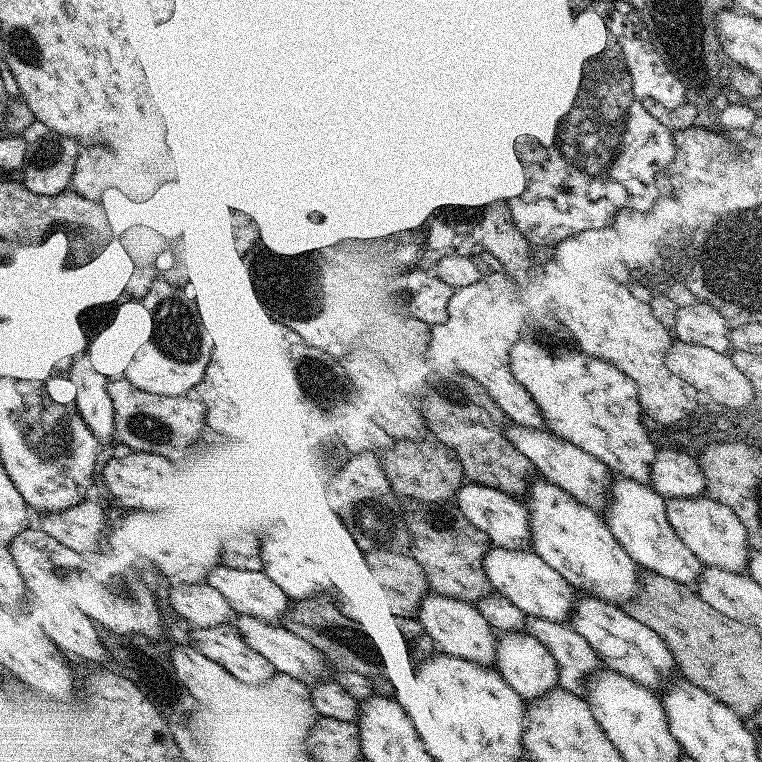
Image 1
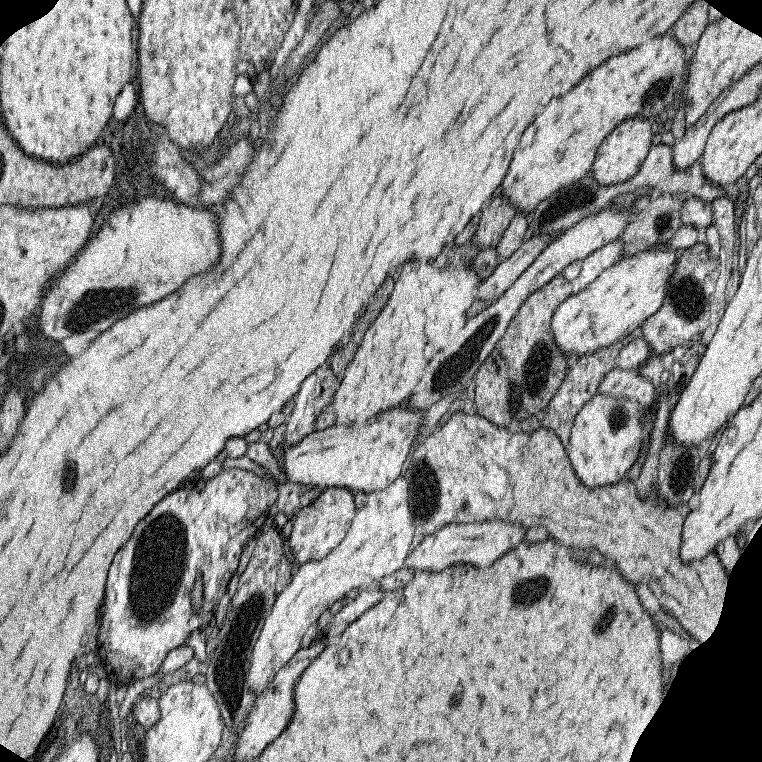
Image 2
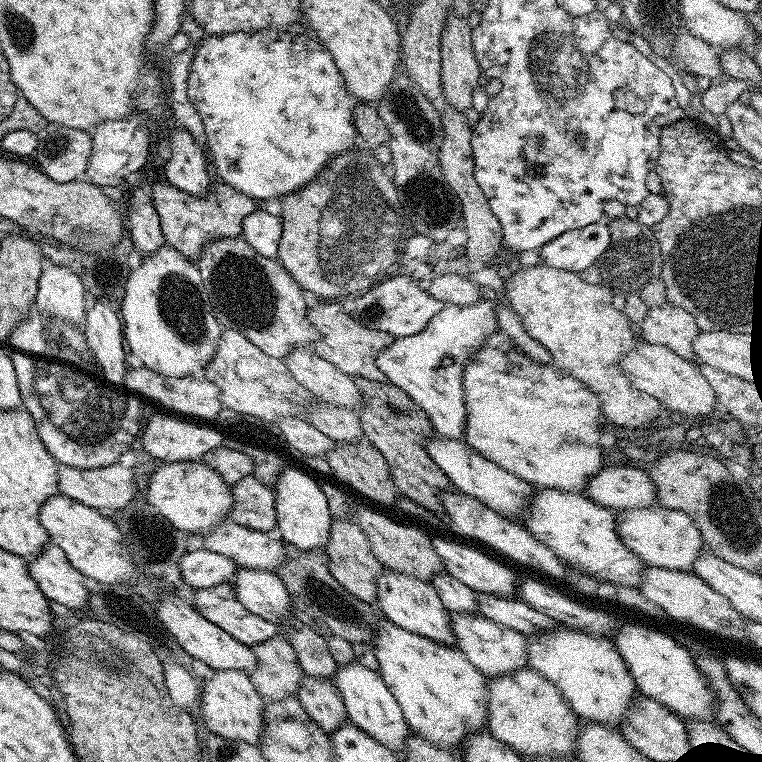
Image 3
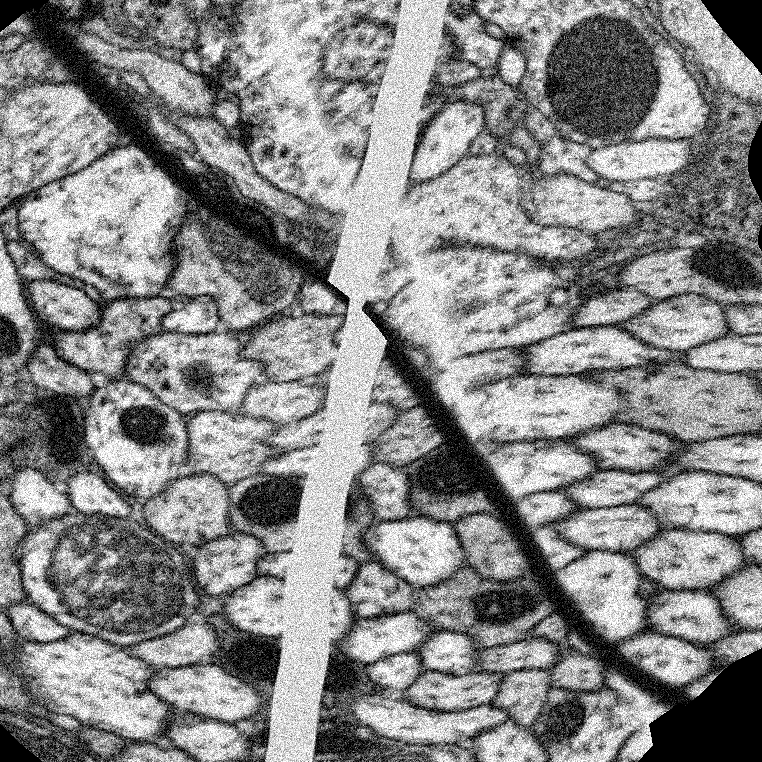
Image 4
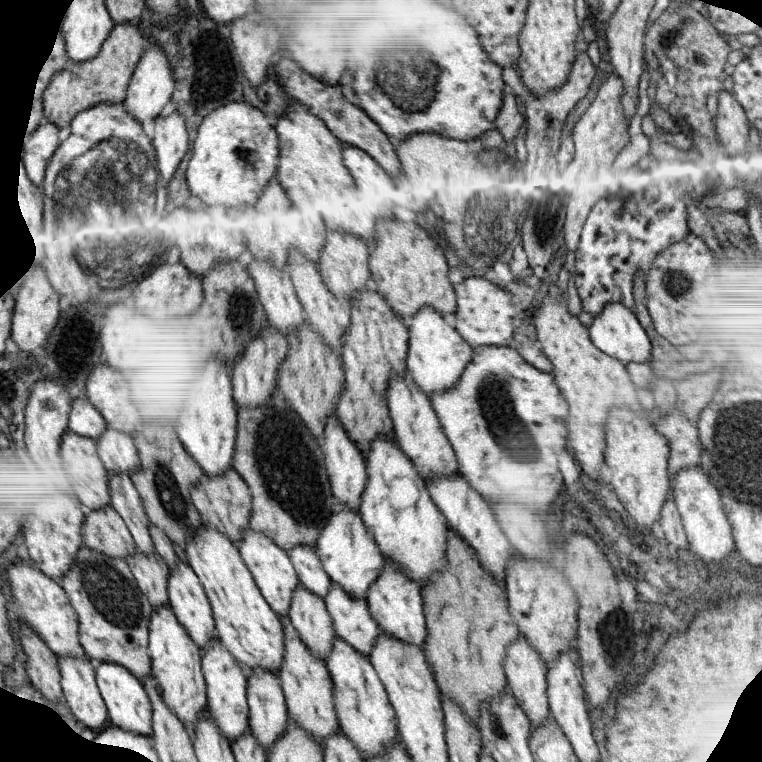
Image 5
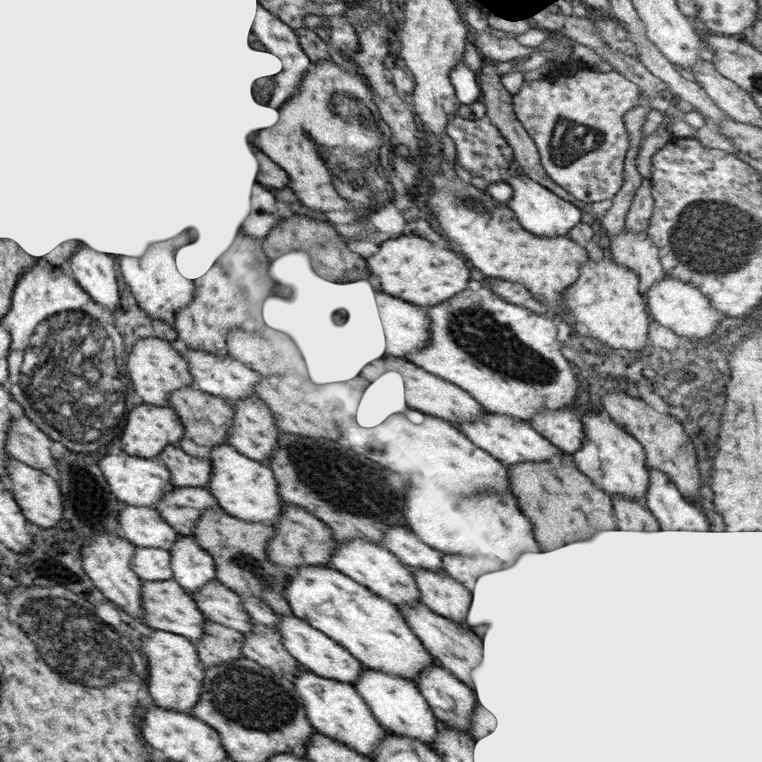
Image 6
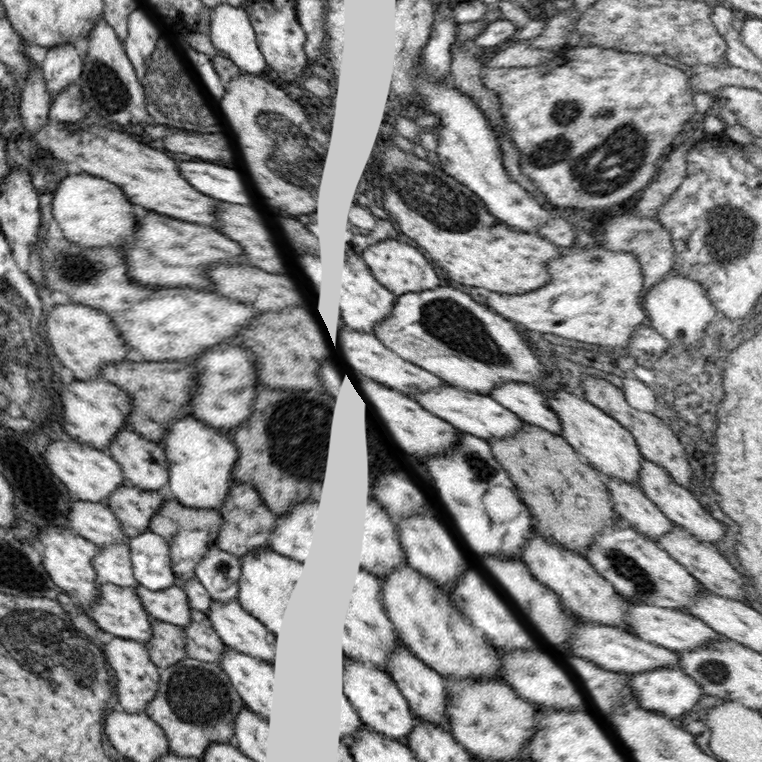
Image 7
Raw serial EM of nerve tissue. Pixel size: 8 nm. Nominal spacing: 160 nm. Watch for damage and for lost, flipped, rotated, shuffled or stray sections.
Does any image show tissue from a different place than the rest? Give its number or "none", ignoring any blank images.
2

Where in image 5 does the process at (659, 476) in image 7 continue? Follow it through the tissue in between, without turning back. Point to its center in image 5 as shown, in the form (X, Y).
(566, 690)

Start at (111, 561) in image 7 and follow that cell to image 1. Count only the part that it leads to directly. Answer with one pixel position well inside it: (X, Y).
(201, 604)

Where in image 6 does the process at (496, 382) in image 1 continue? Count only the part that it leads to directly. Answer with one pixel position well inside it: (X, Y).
(392, 327)

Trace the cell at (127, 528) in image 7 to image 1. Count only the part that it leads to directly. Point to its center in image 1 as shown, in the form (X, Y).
(240, 551)

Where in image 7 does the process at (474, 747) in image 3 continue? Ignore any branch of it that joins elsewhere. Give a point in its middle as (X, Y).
(426, 693)

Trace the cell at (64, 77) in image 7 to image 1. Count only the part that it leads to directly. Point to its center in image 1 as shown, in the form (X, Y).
(49, 164)

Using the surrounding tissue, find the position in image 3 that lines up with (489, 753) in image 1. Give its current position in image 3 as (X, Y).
(471, 753)

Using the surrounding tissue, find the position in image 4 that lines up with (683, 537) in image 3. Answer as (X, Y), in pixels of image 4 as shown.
(724, 316)

